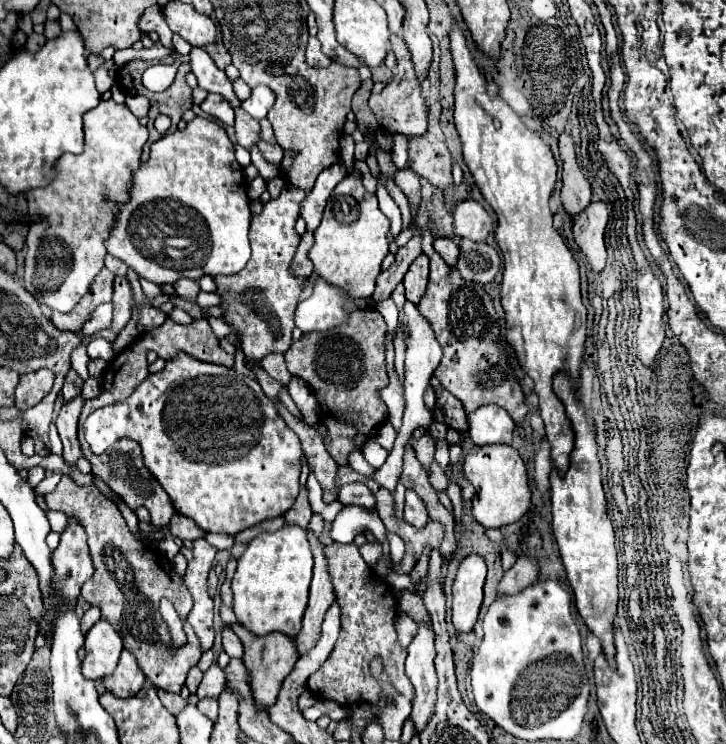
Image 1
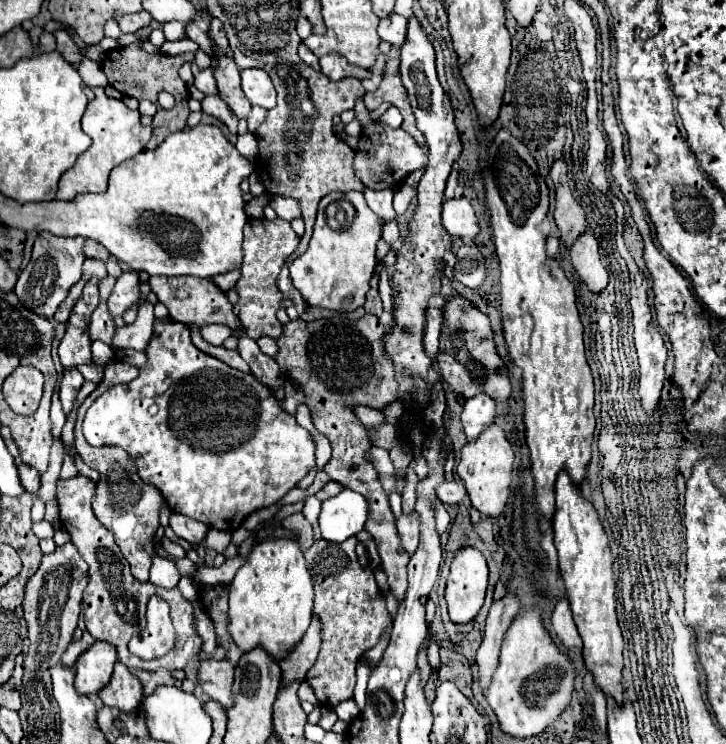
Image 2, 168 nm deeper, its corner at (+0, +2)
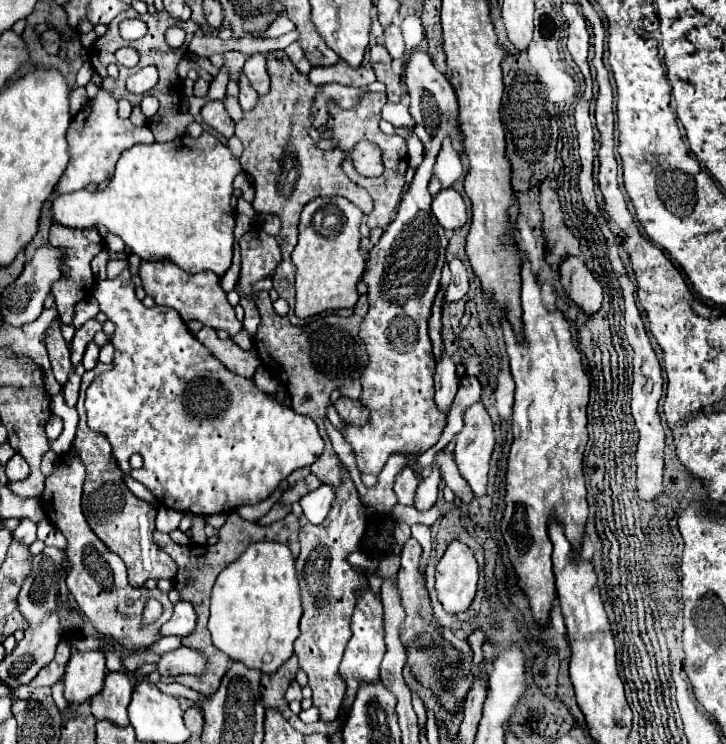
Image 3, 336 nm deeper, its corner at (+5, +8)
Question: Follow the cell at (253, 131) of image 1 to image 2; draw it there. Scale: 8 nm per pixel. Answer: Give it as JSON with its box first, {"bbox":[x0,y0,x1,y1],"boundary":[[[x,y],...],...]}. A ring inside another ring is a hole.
{"bbox":[214,47,252,119],"boundary":[[[214,47],[214,53],[220,59],[220,67],[214,71],[216,81],[218,81],[218,91],[220,97],[226,101],[226,105],[236,113],[238,119],[248,119],[252,105],[248,103],[242,87],[240,87],[240,71],[234,63],[234,59],[226,57],[220,49]]]}

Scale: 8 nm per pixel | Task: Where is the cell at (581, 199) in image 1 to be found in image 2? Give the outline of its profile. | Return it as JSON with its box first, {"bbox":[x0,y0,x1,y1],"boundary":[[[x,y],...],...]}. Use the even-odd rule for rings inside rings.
{"bbox":[552,159,586,247],"boundary":[[[564,159],[554,161],[552,179],[556,185],[554,221],[560,229],[562,241],[570,247],[576,241],[576,237],[586,231],[586,211],[578,203],[578,199],[572,195],[572,189],[568,185],[568,169],[566,169]]]}

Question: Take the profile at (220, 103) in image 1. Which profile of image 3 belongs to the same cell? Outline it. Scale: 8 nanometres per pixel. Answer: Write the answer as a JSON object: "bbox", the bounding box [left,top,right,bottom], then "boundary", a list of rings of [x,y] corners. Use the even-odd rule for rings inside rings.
{"bbox":[201,101,235,139],"boundary":[[[209,101],[209,103],[201,109],[201,117],[203,117],[203,121],[205,121],[209,127],[213,127],[219,135],[223,135],[223,137],[227,137],[227,139],[233,135],[235,123],[233,123],[233,119],[229,117],[229,113],[227,113],[223,101]]]}

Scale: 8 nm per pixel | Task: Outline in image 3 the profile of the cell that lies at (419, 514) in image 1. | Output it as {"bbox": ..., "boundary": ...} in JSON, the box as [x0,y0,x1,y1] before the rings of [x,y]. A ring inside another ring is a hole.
{"bbox":[397,539,475,713],"boundary":[[[409,539],[407,545],[403,547],[401,553],[401,569],[397,573],[397,587],[399,587],[399,595],[401,595],[401,603],[405,609],[405,621],[401,625],[401,633],[399,639],[405,647],[407,653],[407,663],[409,669],[413,671],[413,675],[417,677],[417,681],[429,689],[437,701],[449,711],[455,713],[459,705],[463,705],[475,675],[467,673],[461,667],[461,653],[443,637],[441,629],[435,627],[435,617],[433,617],[433,607],[431,607],[431,599],[429,599],[429,591],[425,585],[425,575],[421,573],[421,545],[415,539]]]}

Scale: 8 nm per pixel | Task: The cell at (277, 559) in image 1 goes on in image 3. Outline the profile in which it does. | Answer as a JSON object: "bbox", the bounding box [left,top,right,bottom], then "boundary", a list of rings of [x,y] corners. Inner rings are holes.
{"bbox":[209,543,303,673],"boundary":[[[251,543],[247,547],[247,551],[237,557],[235,561],[231,561],[217,577],[215,585],[213,585],[213,591],[211,591],[211,617],[209,617],[209,633],[211,633],[211,641],[213,645],[223,651],[225,655],[229,655],[229,659],[233,661],[243,661],[247,667],[253,667],[253,669],[259,669],[261,673],[275,673],[291,655],[293,655],[293,641],[299,637],[299,619],[303,615],[303,607],[301,607],[301,599],[299,599],[299,581],[295,577],[295,559],[289,551],[287,545],[283,543]]]}

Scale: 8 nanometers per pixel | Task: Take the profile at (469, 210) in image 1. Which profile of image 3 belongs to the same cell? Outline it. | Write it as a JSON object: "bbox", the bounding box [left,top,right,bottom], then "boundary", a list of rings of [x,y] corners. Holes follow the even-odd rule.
{"bbox":[431,189,467,229],"boundary":[[[443,189],[435,195],[431,211],[443,229],[459,229],[467,223],[467,207],[455,189]]]}

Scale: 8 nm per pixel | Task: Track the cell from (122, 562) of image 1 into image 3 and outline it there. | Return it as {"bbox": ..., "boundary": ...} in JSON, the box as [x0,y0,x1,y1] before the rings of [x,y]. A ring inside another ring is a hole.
{"bbox":[41,455,173,649],"boundary":[[[61,455],[55,463],[55,471],[45,479],[45,489],[41,493],[41,507],[45,509],[45,515],[49,517],[51,525],[57,527],[69,547],[69,559],[73,563],[71,573],[67,575],[67,589],[77,601],[81,613],[95,625],[95,629],[103,635],[113,637],[127,649],[147,649],[151,643],[159,641],[159,627],[171,619],[173,615],[173,603],[169,601],[165,591],[159,589],[135,589],[127,583],[127,571],[123,561],[111,553],[97,537],[91,533],[83,511],[81,511],[81,487],[85,479],[85,465],[79,461],[79,457],[73,455]],[[147,599],[157,599],[163,605],[163,613],[155,623],[143,625],[143,609]]]}

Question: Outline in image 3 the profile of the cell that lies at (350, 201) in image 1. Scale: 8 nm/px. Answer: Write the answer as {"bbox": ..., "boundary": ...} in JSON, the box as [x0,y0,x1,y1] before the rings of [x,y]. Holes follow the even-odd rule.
{"bbox":[291,197,365,319],"boundary":[[[321,197],[319,201],[311,201],[305,205],[299,223],[299,241],[291,253],[291,259],[297,267],[295,271],[295,315],[297,317],[305,319],[329,309],[355,307],[359,299],[355,285],[359,283],[365,271],[365,259],[359,253],[361,219],[363,213],[355,205],[351,205],[351,201],[343,201],[343,197]]]}

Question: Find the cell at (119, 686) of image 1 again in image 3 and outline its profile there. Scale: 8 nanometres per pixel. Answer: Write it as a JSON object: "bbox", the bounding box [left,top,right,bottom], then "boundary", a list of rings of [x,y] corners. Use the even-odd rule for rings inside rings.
{"bbox":[91,673,133,727],"boundary":[[[107,673],[105,687],[91,699],[91,713],[97,721],[111,721],[113,725],[127,727],[127,705],[131,701],[133,687],[123,673]]]}

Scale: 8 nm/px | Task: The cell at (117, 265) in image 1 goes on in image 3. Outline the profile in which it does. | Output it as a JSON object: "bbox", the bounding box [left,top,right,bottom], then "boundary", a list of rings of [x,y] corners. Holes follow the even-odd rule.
{"bbox":[107,259,129,279],"boundary":[[[121,259],[121,261],[109,261],[109,263],[107,263],[107,279],[119,277],[119,273],[121,273],[123,269],[127,269],[127,267],[129,267],[129,261],[127,261],[127,259]]]}

